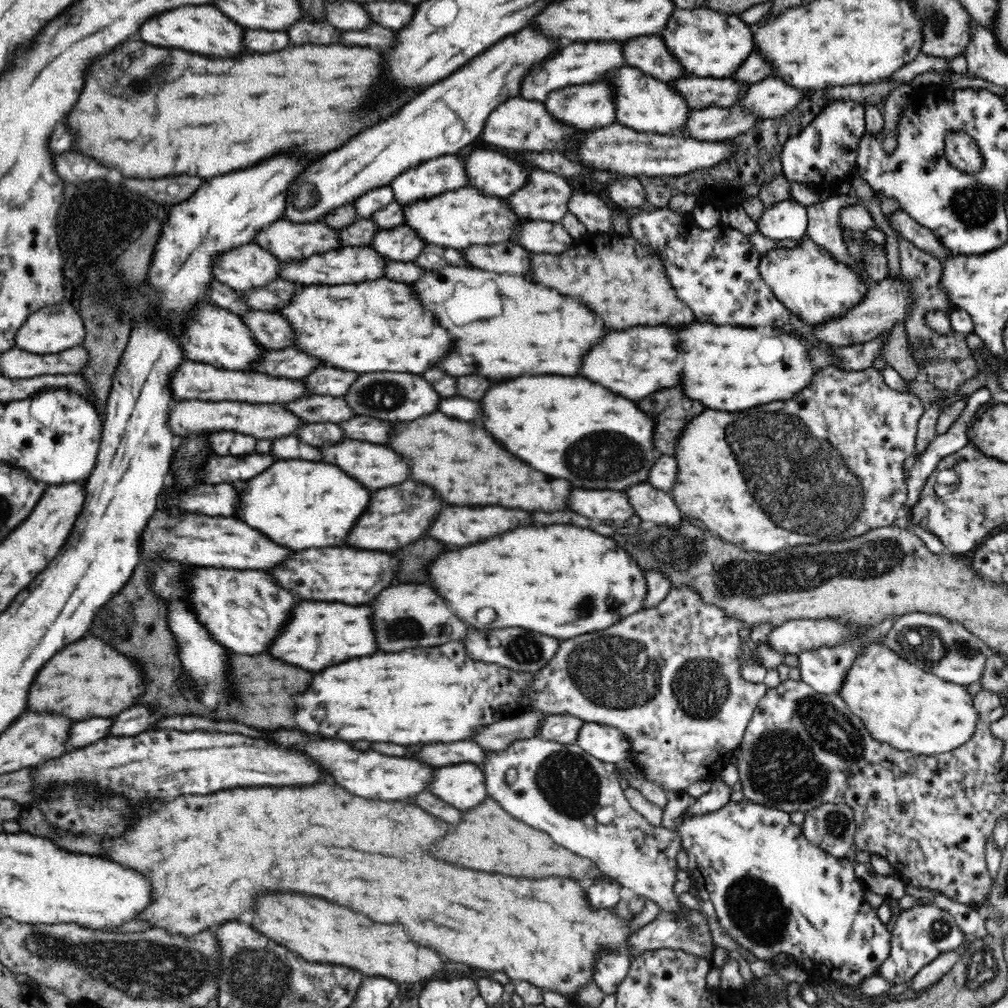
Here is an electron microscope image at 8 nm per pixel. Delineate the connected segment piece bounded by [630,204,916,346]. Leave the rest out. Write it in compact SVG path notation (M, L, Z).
M644 204L636 210L636 216L630 220L632 238L650 246L656 252L666 268L670 284L674 286L680 300L688 304L700 324L718 324L718 326L774 326L784 330L790 336L796 336L788 322L800 328L800 340L816 338L818 342L826 342L832 346L852 346L866 344L880 336L892 332L892 328L900 322L906 324L914 306L914 292L910 290L908 280L898 274L878 282L870 288L868 298L856 308L850 310L844 318L836 318L826 322L822 328L814 330L800 320L796 320L788 310L782 308L782 302L776 300L770 286L764 282L760 274L760 254L754 248L750 236L742 234L742 230L734 230L728 224L720 224L712 230L700 230L692 214L676 214L668 208L652 210L652 204Z

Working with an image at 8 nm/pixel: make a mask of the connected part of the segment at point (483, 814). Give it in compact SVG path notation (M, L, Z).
M486 798L472 812L466 810L464 822L458 824L456 830L448 834L448 838L436 844L436 856L452 864L484 872L500 872L506 876L524 876L524 878L570 876L582 884L584 882L588 884L598 876L602 876L602 870L592 860L586 860L578 854L568 852L566 848L560 848L560 844L552 842L552 838L544 830L520 824L520 820L508 816L508 812L504 812L504 808L494 798Z

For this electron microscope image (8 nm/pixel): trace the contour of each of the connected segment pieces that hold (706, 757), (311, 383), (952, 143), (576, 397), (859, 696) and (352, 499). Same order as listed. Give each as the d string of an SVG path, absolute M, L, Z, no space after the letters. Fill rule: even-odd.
M692 584L680 586L680 588L672 588L668 592L668 596L656 604L656 608L644 608L640 612L636 612L634 616L626 616L622 622L600 630L600 632L590 632L584 636L576 636L572 640L562 640L560 642L560 650L556 652L556 656L546 664L546 668L536 672L536 682L530 688L530 704L528 710L534 712L546 712L546 714L572 714L578 716L580 720L584 720L586 724L606 724L606 726L614 726L620 732L624 732L630 740L630 760L636 768L636 772L642 772L646 776L646 780L652 780L654 784L658 784L662 790L672 790L672 792L688 792L688 788L696 782L712 782L716 778L720 778L722 770L730 764L730 756L732 752L738 752L744 740L744 732L754 716L754 710L758 706L758 702L766 696L768 686L766 684L754 684L742 678L742 662L744 662L744 646L750 640L750 634L746 638L740 636L740 630L746 630L752 634L754 626L746 624L740 618L732 618L728 616L720 606L712 604L712 602L704 602L702 594L692 588Z
M316 368L314 374L302 378L314 394L320 396L346 396L354 382L360 378L358 372L346 372L342 368Z
M950 134L948 142L946 142L946 158L960 168L960 172L968 172L982 166L982 158L980 158L980 150L978 144L974 140L968 138L968 134Z
M524 376L512 382L494 386L486 398L486 428L498 436L508 450L526 460L532 468L550 476L570 480L576 488L586 490L614 490L626 492L636 484L650 484L648 476L652 466L660 460L662 452L654 446L656 418L640 410L632 400L610 392L598 382L584 376Z
M872 646L870 650L866 650L864 656L854 660L848 678L840 690L840 698L856 716L862 718L866 730L872 734L874 740L890 744L890 748L902 752L914 752L918 756L936 756L960 748L962 744L972 740L972 736L976 734L976 722L984 718L974 708L974 696L968 692L968 686L942 680L932 672L924 672L924 668L918 668L894 656L882 646Z
M278 460L274 462L266 472L260 476L248 480L248 488L244 494L240 494L242 510L240 518L248 522L250 526L262 530L278 544L284 544L294 550L306 550L306 548L336 548L344 546L350 532L358 524L364 510L368 510L372 502L372 490L368 490L364 484L348 476L340 466L326 464L326 462L312 462L312 460Z

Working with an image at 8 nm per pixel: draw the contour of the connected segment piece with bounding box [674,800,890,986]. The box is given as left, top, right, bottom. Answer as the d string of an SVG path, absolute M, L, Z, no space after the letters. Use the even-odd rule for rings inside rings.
M752 800L728 802L724 808L720 808L716 812L696 814L696 816L682 814L680 822L674 824L674 830L676 830L678 838L680 838L682 850L688 852L688 864L690 864L688 874L690 874L692 884L698 886L698 888L708 890L710 900L714 902L714 908L716 908L716 914L718 914L718 920L720 920L720 926L724 928L724 932L728 936L732 936L734 942L738 942L744 950L750 950L758 960L774 960L776 954L784 954L784 956L790 958L790 962L796 962L806 972L814 970L814 972L820 972L826 978L832 978L832 980L838 980L842 984L850 984L852 986L852 984L860 984L866 978L874 976L878 966L884 964L884 960L888 958L888 954L890 954L890 932L880 922L878 910L872 904L868 904L868 900L866 900L866 890L868 888L858 880L856 870L854 870L854 860L850 856L836 858L830 852L826 852L824 848L808 842L806 836L804 836L802 826L790 822L790 812L784 812L780 808L768 808L768 806L756 804Z

